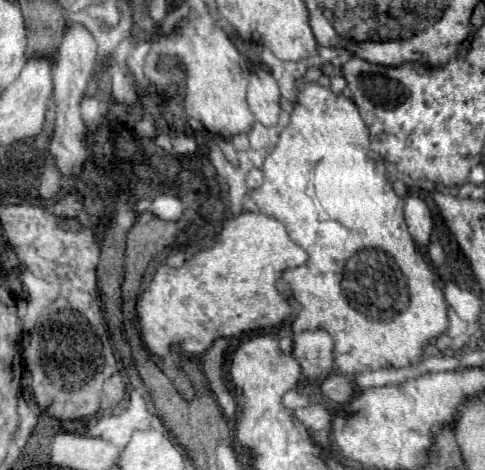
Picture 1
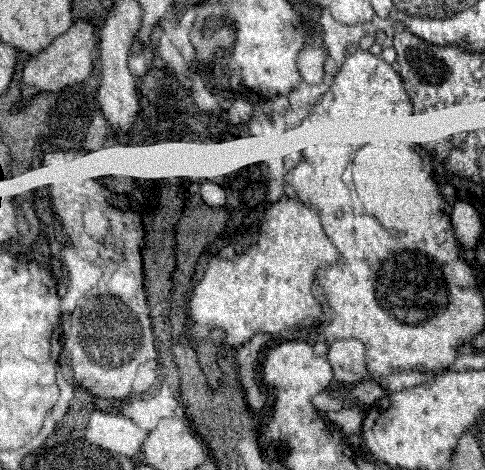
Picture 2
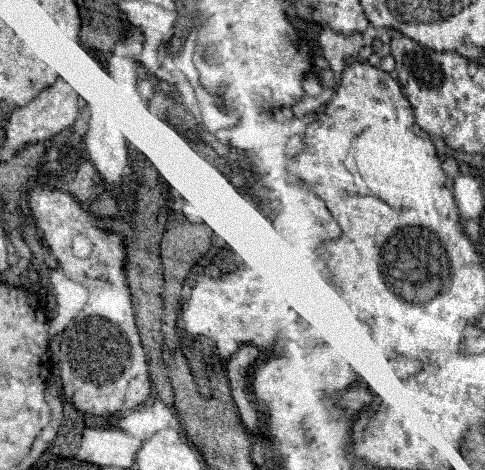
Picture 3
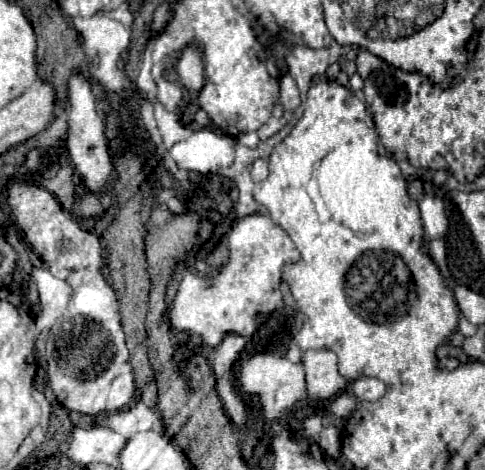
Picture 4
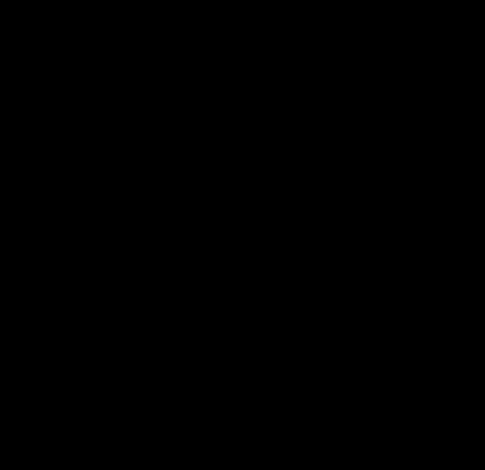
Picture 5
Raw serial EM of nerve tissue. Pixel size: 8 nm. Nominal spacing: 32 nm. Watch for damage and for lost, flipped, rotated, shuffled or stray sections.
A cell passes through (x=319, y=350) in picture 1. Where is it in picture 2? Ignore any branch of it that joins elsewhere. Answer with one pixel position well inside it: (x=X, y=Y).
(x=348, y=356)

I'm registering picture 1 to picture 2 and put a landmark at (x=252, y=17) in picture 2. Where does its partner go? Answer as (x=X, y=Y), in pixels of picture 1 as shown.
(x=202, y=54)

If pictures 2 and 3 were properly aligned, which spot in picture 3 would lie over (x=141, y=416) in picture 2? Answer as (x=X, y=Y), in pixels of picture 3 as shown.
(x=133, y=428)

